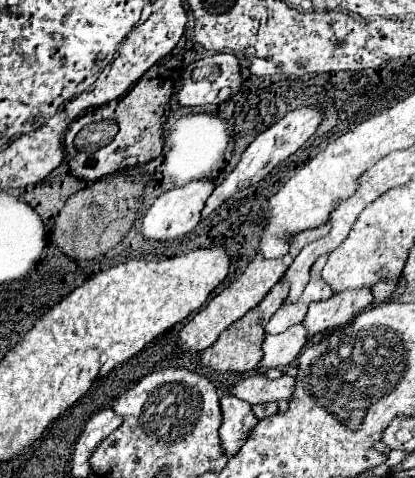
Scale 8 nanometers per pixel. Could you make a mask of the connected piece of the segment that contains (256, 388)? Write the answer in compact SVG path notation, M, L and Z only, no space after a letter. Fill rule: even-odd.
M256 374L236 382L232 386L232 394L250 404L270 404L280 400L290 402L294 396L294 376L284 374L278 380L266 380L264 374Z

